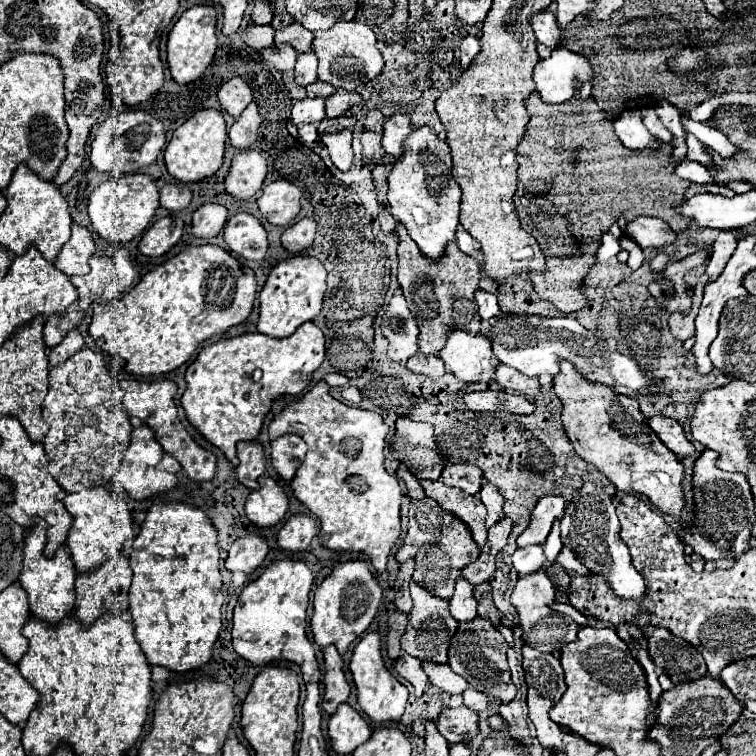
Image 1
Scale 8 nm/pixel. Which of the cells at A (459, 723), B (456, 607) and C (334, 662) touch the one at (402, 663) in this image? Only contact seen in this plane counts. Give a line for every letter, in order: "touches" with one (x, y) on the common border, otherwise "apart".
A: apart
B: apart
C: apart

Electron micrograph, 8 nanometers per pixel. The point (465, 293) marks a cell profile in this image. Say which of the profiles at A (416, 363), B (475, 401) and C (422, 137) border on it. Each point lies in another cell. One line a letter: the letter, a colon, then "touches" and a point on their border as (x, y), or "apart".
A: touches (427, 354)
B: apart
C: touches (418, 245)

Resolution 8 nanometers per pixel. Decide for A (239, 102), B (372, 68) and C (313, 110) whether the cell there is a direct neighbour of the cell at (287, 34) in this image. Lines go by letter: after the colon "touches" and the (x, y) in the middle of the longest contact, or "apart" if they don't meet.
A: apart
B: touches (312, 42)
C: apart

